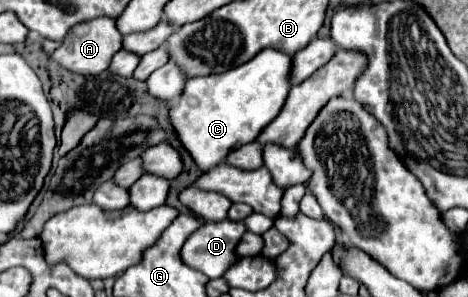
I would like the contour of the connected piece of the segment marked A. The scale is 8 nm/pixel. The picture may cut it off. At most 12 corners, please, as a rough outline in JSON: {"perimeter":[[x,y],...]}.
{"perimeter":[[115,18],[71,28],[49,56],[63,68],[101,74],[123,48]]}

